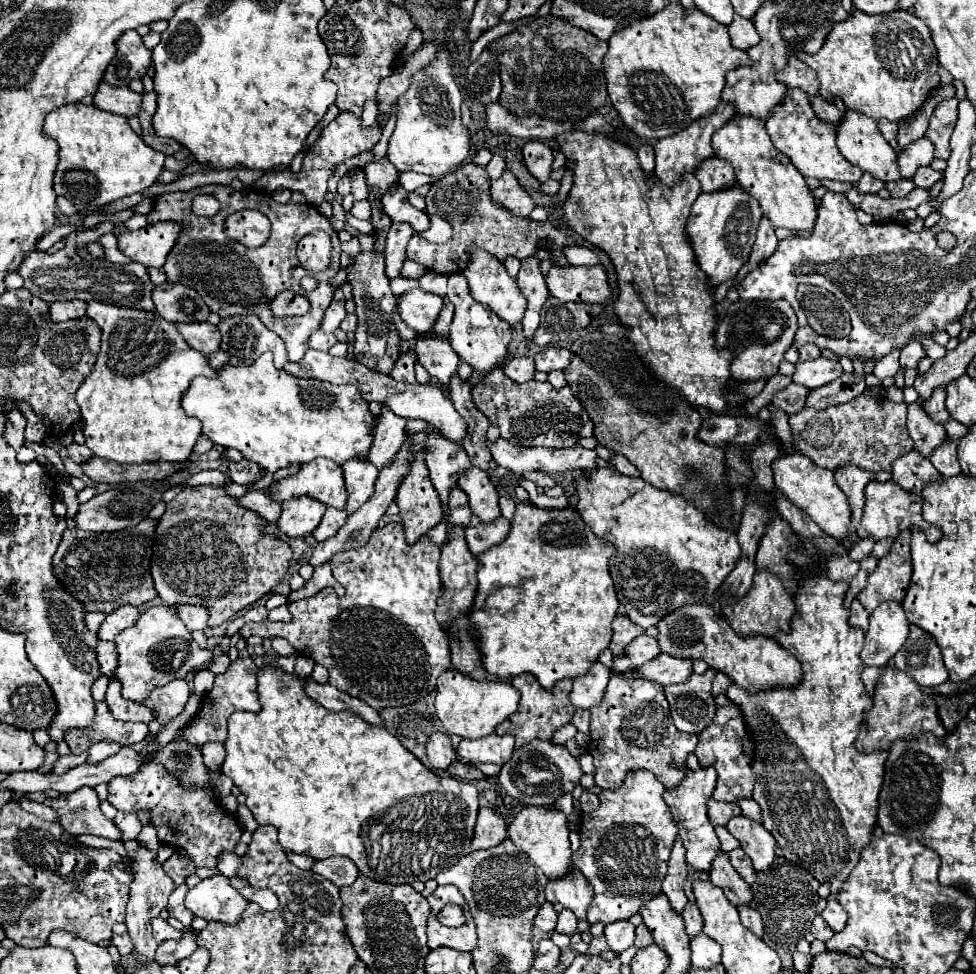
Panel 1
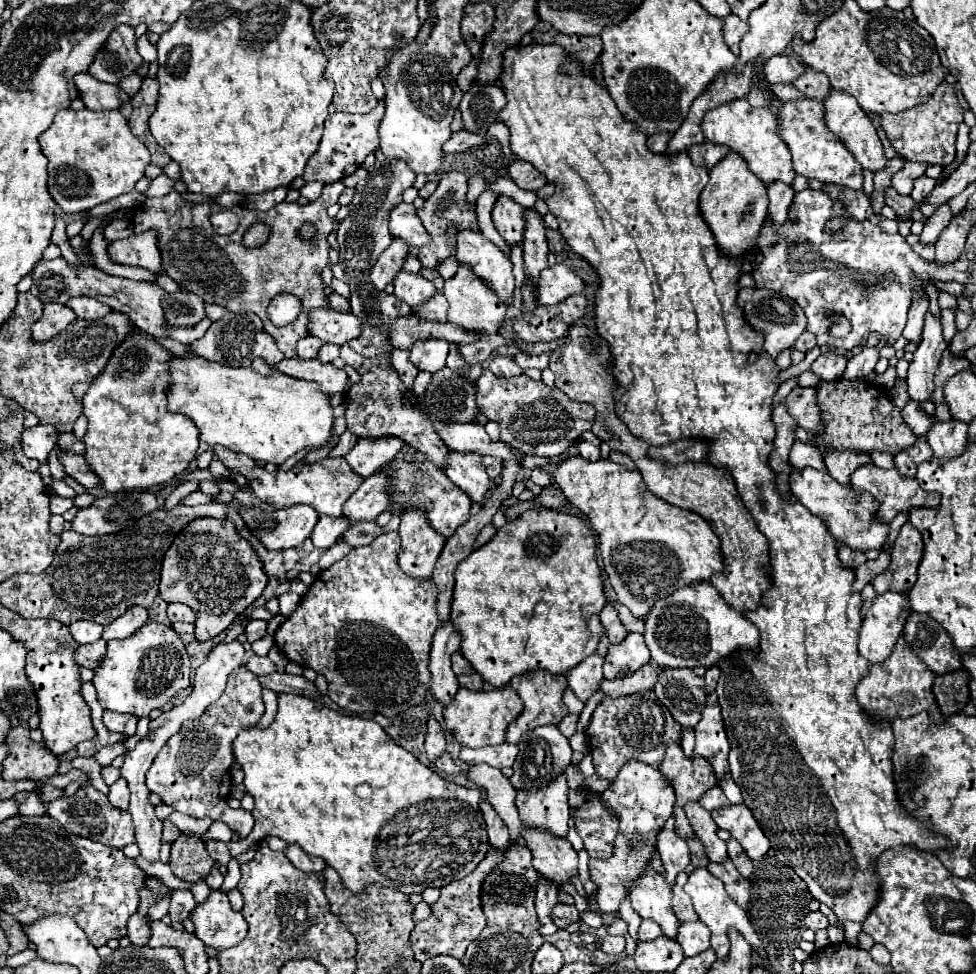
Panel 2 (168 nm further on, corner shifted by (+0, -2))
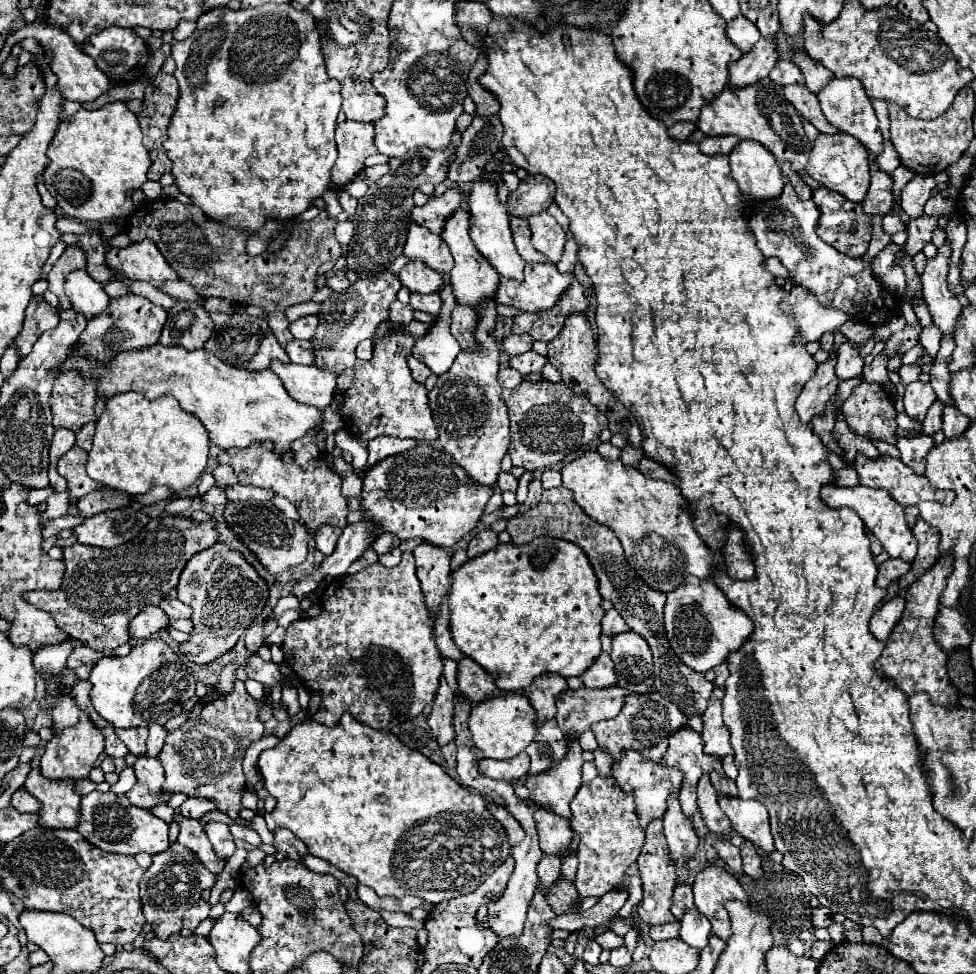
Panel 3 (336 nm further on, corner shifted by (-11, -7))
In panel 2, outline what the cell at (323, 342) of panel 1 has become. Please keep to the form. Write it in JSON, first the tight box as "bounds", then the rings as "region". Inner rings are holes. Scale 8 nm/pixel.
{"bounds":[297,335,323,359],"region":[[[307,335],[307,337],[303,337],[303,339],[297,343],[297,355],[299,355],[301,359],[315,359],[321,345],[323,345],[323,341],[317,341],[317,337]]]}

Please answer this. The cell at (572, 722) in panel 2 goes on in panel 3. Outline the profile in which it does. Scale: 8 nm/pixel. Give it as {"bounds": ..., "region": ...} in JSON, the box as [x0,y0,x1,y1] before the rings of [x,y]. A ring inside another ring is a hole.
{"bounds":[556,686,632,738],"region":[[[620,686],[604,690],[566,690],[556,700],[556,722],[566,736],[578,738],[582,732],[590,730],[592,724],[620,714],[620,708],[624,706],[624,698],[628,698],[628,694],[632,692]]]}

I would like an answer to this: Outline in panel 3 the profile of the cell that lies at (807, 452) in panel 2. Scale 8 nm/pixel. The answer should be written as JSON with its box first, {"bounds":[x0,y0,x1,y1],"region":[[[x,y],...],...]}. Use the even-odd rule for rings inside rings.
{"bounds":[834,468,858,486],"region":[[[842,468],[842,470],[834,470],[834,480],[838,486],[856,486],[858,474],[854,472],[854,468]]]}

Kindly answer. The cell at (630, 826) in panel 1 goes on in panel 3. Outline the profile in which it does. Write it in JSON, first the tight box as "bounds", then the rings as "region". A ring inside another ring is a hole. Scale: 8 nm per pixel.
{"bounds":[612,750,682,828],"region":[[[628,750],[624,752],[624,756],[620,758],[620,762],[616,762],[612,766],[612,776],[614,780],[618,782],[618,786],[634,796],[634,802],[636,802],[636,816],[640,818],[640,826],[642,828],[648,828],[648,824],[652,820],[660,820],[664,818],[666,814],[666,804],[668,804],[668,798],[678,794],[680,792],[680,786],[682,786],[682,774],[680,770],[676,768],[668,768],[664,764],[654,764],[646,758],[642,758],[638,752],[634,750]]]}

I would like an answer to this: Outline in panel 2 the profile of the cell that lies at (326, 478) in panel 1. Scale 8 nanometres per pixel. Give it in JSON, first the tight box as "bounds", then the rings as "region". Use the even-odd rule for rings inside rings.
{"bounds":[215,447,363,517],"region":[[[215,447],[215,455],[219,461],[223,461],[223,465],[231,471],[231,473],[241,473],[247,481],[249,487],[253,489],[253,493],[269,503],[273,509],[287,509],[293,505],[309,505],[313,507],[317,513],[323,515],[331,515],[331,517],[339,517],[343,511],[345,501],[357,491],[357,487],[363,483],[361,477],[357,477],[357,473],[353,473],[353,469],[347,465],[345,459],[321,459],[313,465],[307,463],[297,463],[293,469],[289,471],[275,471],[269,473],[267,469],[259,467],[257,461],[253,461],[251,457],[245,457],[243,453],[225,449],[225,447]]]}

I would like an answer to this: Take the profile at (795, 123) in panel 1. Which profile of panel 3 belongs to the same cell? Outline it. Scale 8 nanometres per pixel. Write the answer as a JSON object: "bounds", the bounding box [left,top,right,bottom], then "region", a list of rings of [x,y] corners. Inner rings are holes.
{"bounds":[806,134,870,202],"region":[[[818,134],[812,150],[810,150],[810,160],[806,164],[806,174],[824,184],[826,188],[844,194],[850,202],[862,202],[864,194],[868,192],[870,186],[870,160],[868,160],[868,150],[856,142],[850,134]]]}

